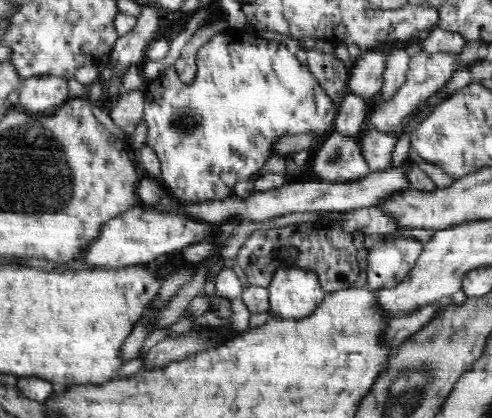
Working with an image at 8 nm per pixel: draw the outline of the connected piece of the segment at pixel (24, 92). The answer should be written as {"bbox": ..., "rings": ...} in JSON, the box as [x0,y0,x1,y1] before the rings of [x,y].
{"bbox":[19,75,70,113],"rings":[[[52,75],[26,78],[19,87],[19,105],[30,113],[54,112],[70,99],[68,80]]]}

